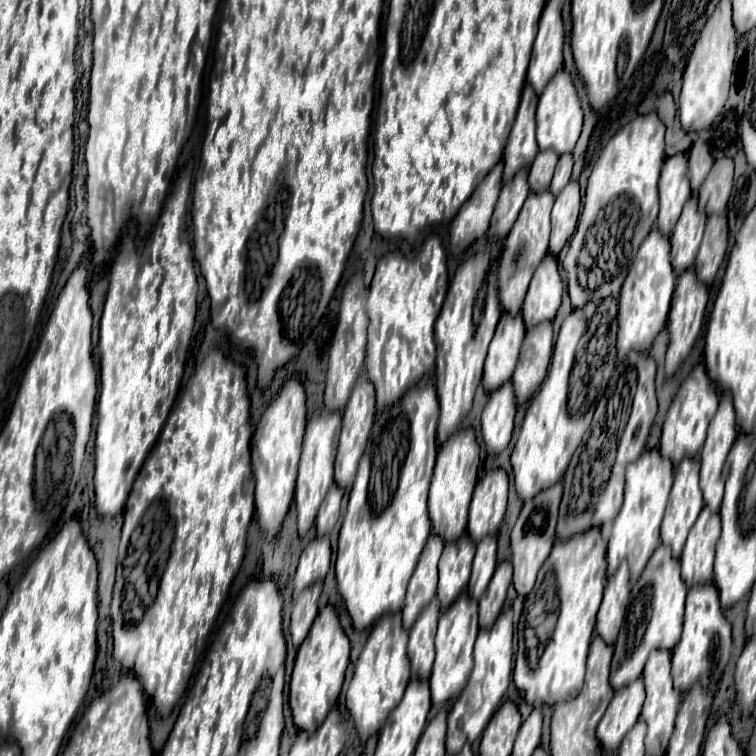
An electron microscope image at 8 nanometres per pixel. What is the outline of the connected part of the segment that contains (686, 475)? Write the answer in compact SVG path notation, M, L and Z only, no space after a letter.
M685 457L675 471L673 489L661 523L661 543L671 547L671 555L675 559L679 559L687 533L701 509L703 497L699 489L699 461L697 457Z

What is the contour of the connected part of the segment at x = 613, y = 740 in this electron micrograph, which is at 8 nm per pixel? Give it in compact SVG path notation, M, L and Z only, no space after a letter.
M643 677L615 691L597 727L597 739L601 741L601 749L605 753L617 753L621 739L637 723L643 701L645 701Z

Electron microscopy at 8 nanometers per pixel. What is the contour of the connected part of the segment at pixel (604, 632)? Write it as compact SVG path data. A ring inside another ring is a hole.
M621 561L621 565L617 567L617 571L613 575L607 577L607 585L605 585L605 593L603 593L603 603L601 609L597 613L597 635L613 645L629 603L629 591L631 591L631 583L629 583L629 565L627 561Z

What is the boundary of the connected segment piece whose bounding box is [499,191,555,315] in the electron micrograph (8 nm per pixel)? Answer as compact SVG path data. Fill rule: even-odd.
M545 191L545 193L529 193L529 197L525 199L525 205L513 225L513 229L509 231L507 239L505 239L505 251L501 257L501 265L499 265L499 299L501 299L501 307L509 313L509 315L517 315L521 311L531 275L535 271L535 267L541 263L541 259L547 255L547 243L549 243L549 213L553 207L553 193Z

